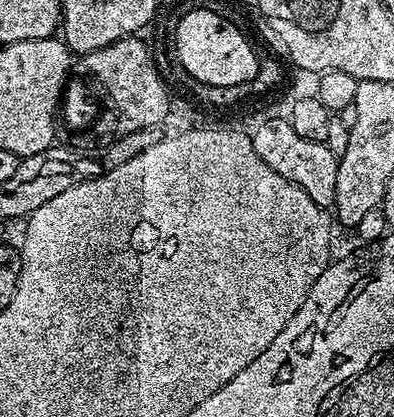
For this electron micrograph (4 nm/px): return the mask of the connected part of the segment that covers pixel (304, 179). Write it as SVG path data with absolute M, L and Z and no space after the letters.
M286 116L264 119L255 130L252 130L250 139L252 148L256 148L256 156L260 156L260 160L264 160L268 168L272 168L272 172L280 172L284 180L292 180L292 184L304 188L304 192L308 192L308 196L312 196L312 200L316 200L318 206L333 207L336 200L336 172L339 159L325 142L308 140L305 136L298 135Z

